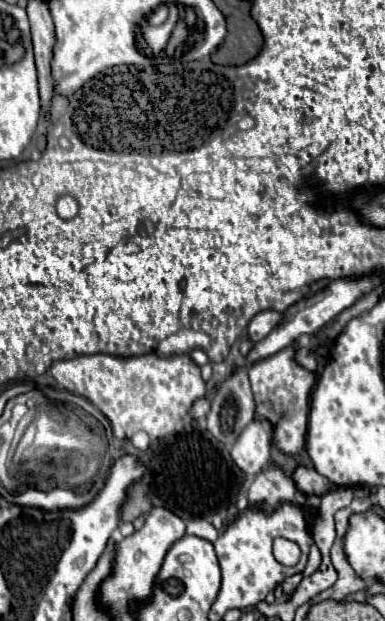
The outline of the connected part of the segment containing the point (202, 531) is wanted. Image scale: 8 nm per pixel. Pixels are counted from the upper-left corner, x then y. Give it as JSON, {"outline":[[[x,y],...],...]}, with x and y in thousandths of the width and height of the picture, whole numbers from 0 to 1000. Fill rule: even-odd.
{"outline":[[[517,836],[517,839],[491,839],[486,842],[486,858],[491,862],[506,862],[506,865],[522,865],[522,868],[538,868],[538,871],[558,871],[564,868],[564,852],[543,842],[543,839],[532,839],[532,836]]]}

